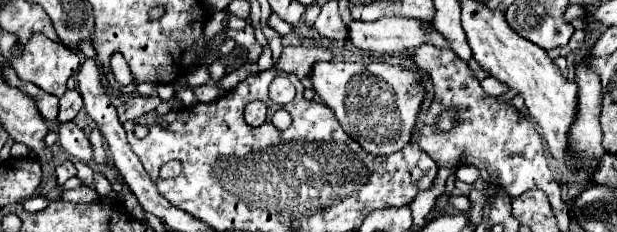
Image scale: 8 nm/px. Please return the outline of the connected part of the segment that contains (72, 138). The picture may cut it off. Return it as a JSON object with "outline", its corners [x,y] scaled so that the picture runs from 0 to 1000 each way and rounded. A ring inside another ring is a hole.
{"outline":[[[107,526],[104,543],[94,543],[94,586],[97,586],[97,629],[117,681],[139,698],[139,707],[146,707],[152,690],[149,621],[146,621],[143,586],[120,526]]]}

